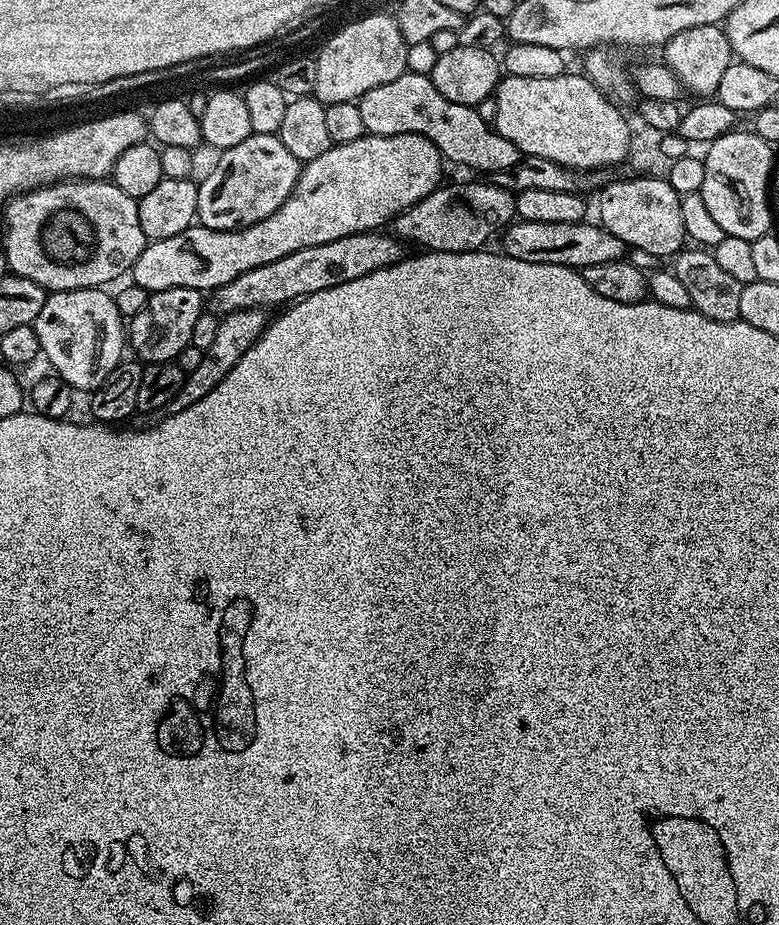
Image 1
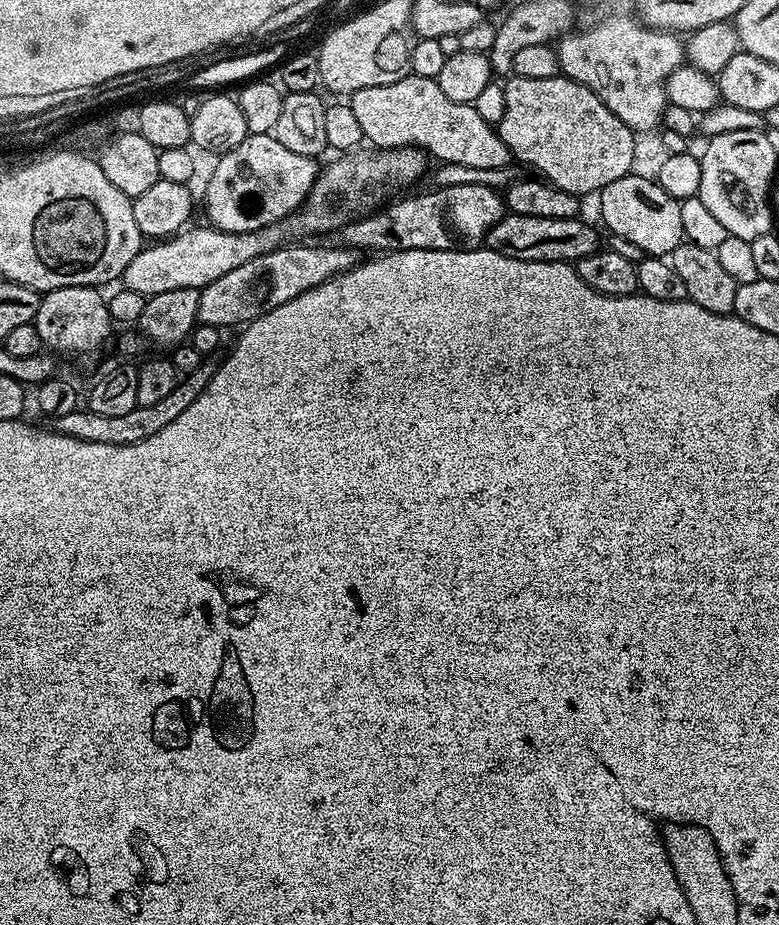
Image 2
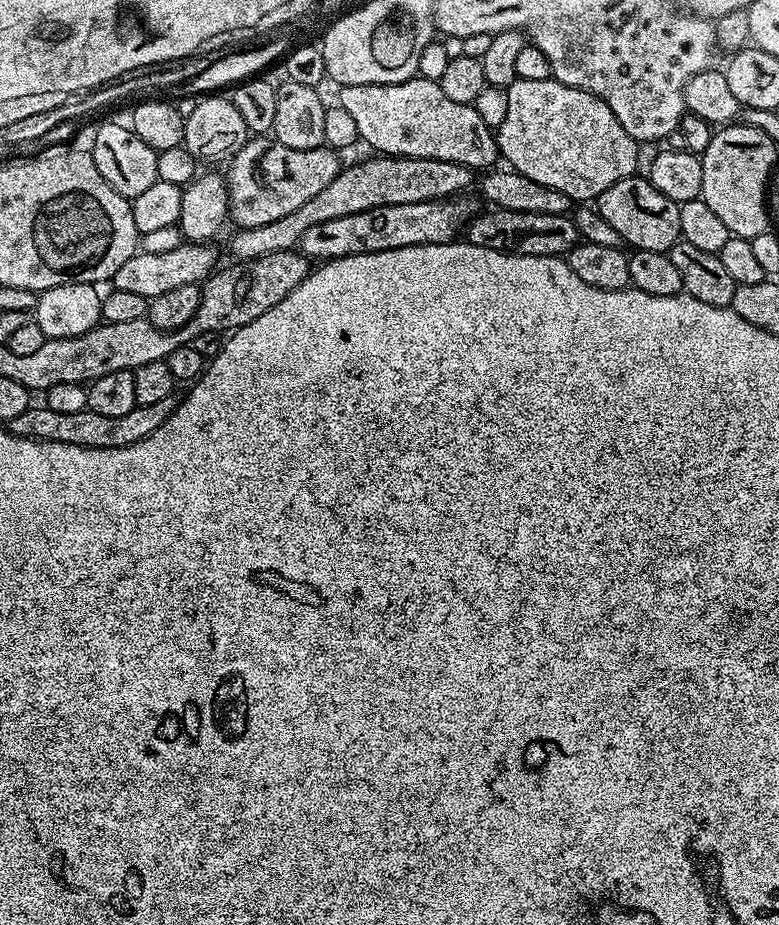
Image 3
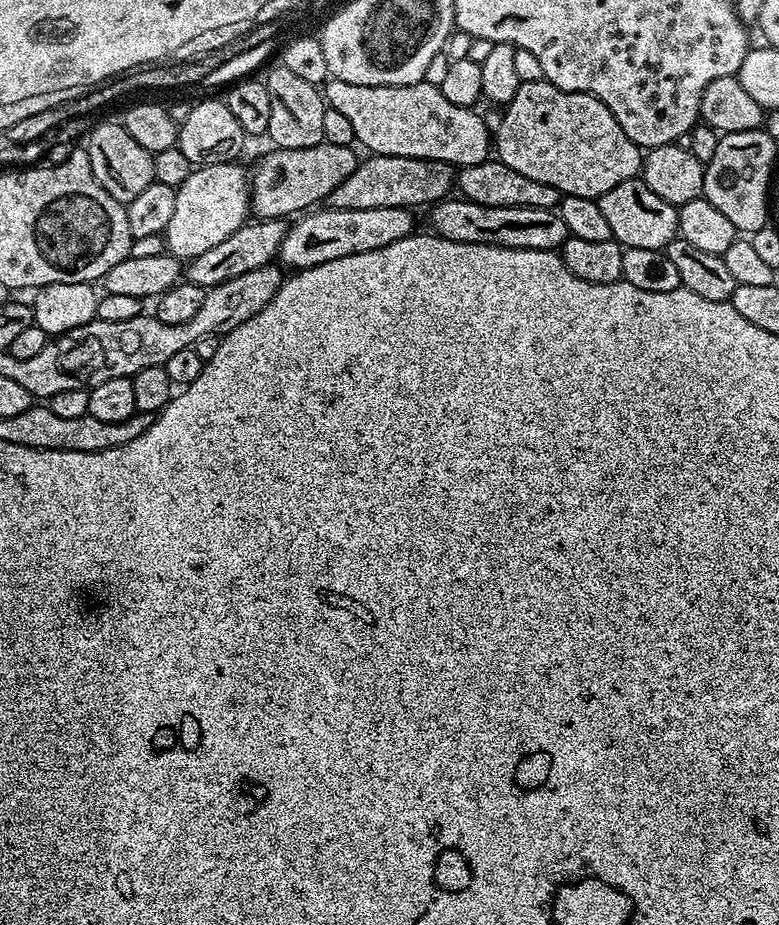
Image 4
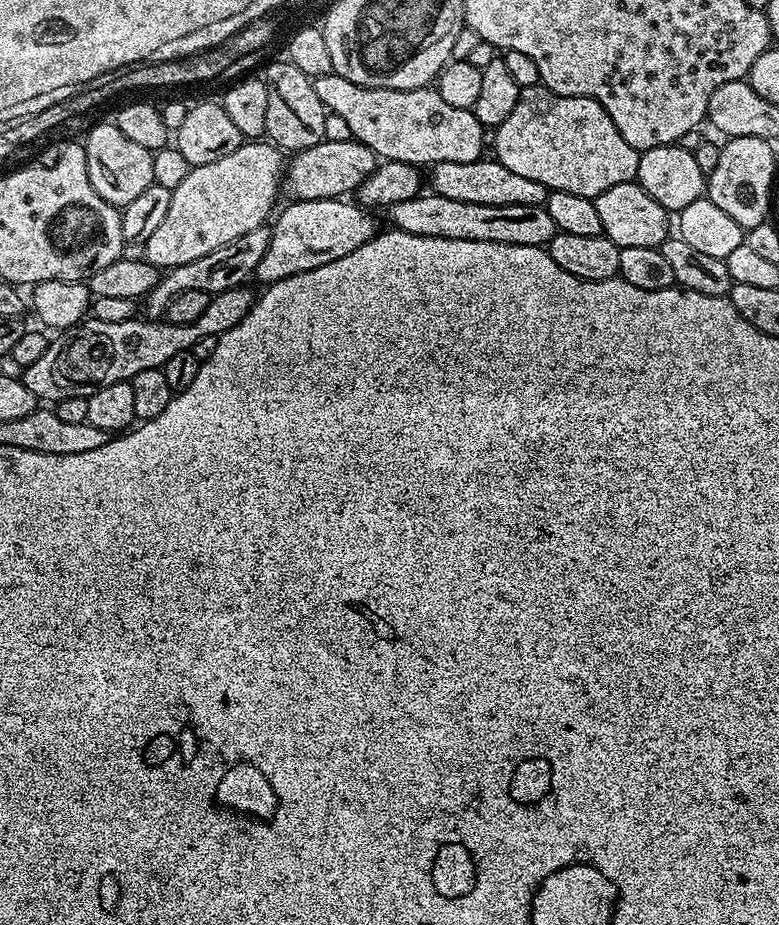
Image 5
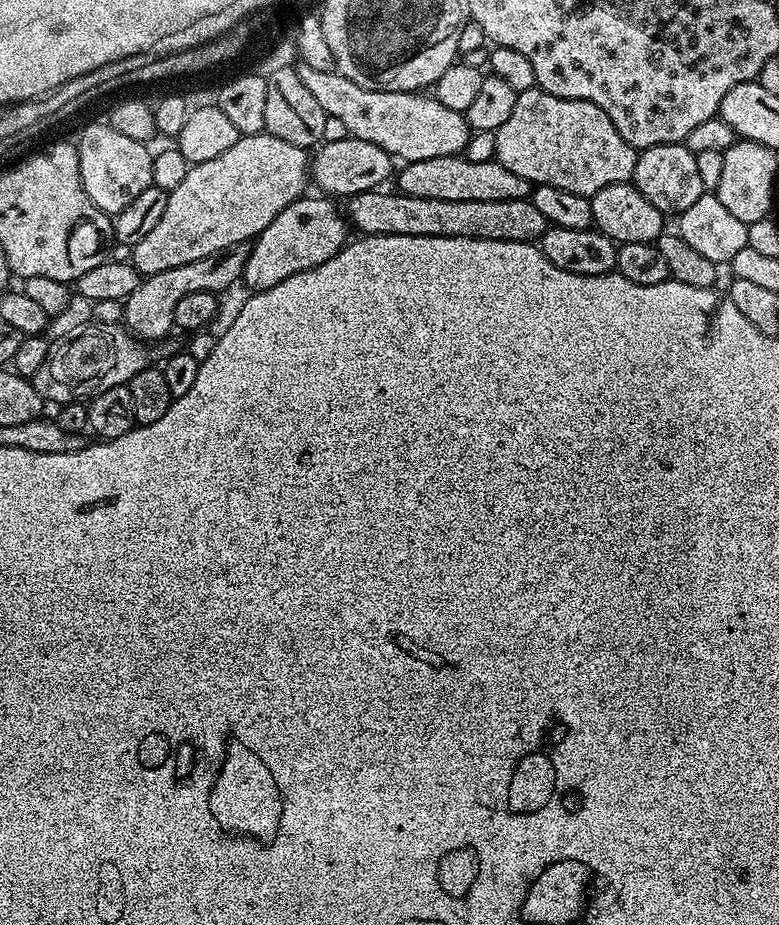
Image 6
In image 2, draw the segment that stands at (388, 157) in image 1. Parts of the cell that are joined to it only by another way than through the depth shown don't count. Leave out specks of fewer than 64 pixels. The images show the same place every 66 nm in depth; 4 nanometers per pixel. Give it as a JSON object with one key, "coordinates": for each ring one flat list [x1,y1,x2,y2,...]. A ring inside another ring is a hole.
{"coordinates":[[377,148,362,151,341,155,341,160,336,160,325,168,323,165,299,211,269,228,257,232,223,232,211,226,189,227,171,238,153,243,156,244,153,248,141,247,134,262,126,266,122,277,123,287,134,290,145,298,162,294,166,290,202,289,214,282,214,278,222,278,222,274,250,262,250,258,258,258,258,254,270,254,275,248,283,248,293,238,316,238,319,237,316,236,319,232,335,233,344,227,353,214,373,211,385,199,383,196,387,192,414,183,423,174,424,167,430,163,429,157,420,148]]}

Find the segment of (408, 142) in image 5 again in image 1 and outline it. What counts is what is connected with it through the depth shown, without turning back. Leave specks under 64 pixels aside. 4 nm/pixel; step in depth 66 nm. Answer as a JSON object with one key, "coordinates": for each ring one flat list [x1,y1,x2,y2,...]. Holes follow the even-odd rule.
{"coordinates":[[403,72,401,76,394,78,394,82,386,82,386,86,374,86,374,90,370,90,360,97,358,105,367,135,393,136,394,134,418,132,422,138,430,138,430,142,434,142,434,146,445,161,453,160,454,163,461,164,464,168,473,168,474,171,482,172,482,174,509,170,522,159,522,153,518,150,518,146,514,146,514,142,508,141,507,138,502,138,502,134,498,134,495,127,490,126,489,121,487,124,476,113,479,111,473,105,450,102,446,98,442,98,442,94,438,94,438,90,434,86,431,75,423,76,417,72]]}

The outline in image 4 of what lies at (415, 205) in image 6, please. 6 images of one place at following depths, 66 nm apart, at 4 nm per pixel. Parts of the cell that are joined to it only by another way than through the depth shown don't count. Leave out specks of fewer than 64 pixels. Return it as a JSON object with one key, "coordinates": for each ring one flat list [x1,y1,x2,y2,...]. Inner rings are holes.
{"coordinates":[[445,198,430,209,433,233,444,240,463,244,489,244,495,248,556,252,567,242,566,222,559,211,534,206,482,206,463,198]]}

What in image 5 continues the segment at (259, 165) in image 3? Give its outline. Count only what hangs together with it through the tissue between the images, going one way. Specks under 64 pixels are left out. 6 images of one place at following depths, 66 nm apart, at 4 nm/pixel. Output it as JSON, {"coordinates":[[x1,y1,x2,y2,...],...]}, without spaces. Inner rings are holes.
{"coordinates":[[351,139,344,142,324,140,318,146,295,153,282,180,282,192,289,201,335,200,355,193,356,187,376,169,378,157,364,144]]}

